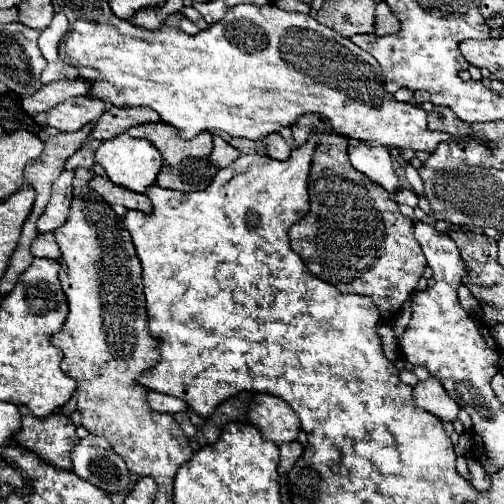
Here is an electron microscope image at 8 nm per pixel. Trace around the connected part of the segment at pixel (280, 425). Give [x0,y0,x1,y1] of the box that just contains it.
[247,393,301,445]

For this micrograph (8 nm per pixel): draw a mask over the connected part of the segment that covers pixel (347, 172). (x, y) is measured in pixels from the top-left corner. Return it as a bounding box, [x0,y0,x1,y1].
[289,113,425,321]

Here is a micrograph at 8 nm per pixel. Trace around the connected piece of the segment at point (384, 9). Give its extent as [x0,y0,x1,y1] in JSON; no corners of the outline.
[375,1,401,35]

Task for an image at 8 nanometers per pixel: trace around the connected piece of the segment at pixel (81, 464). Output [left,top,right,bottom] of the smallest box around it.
[71,435,129,493]

